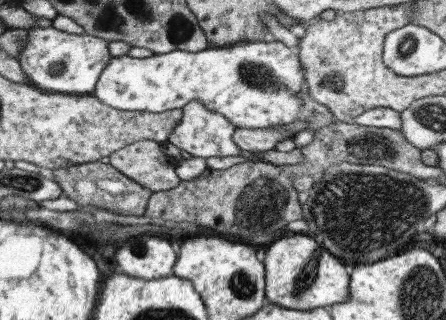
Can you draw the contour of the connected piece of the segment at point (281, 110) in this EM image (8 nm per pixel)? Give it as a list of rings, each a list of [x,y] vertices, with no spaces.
[[[264,39],[208,47],[196,53],[174,50],[144,58],[110,56],[91,94],[122,112],[162,113],[181,109],[195,99],[208,111],[223,115],[234,129],[264,129],[289,123],[297,129],[301,112],[297,93],[304,87],[302,64],[295,49]]]

